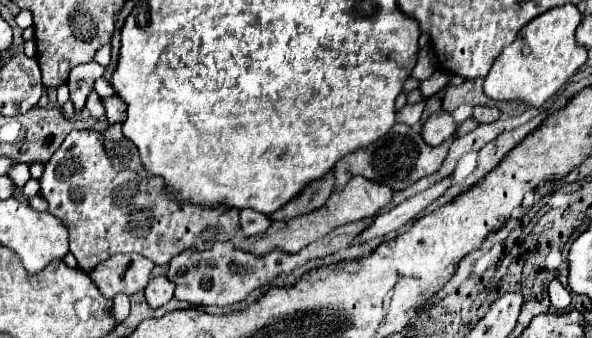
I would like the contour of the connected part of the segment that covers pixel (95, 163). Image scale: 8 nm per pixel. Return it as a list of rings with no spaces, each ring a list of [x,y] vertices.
[[[73,130],[45,164],[45,170],[37,182],[39,194],[49,204],[49,212],[67,226],[71,254],[77,258],[79,268],[83,268],[85,272],[89,272],[93,264],[105,260],[105,256],[127,252],[137,252],[149,258],[155,266],[169,266],[171,258],[175,258],[179,252],[185,252],[193,246],[195,250],[211,248],[215,242],[233,240],[235,234],[239,234],[241,230],[237,208],[195,206],[175,198],[173,194],[169,196],[169,190],[161,176],[141,178],[137,172],[131,170],[115,172],[109,156],[105,154],[103,134],[97,130]]]

